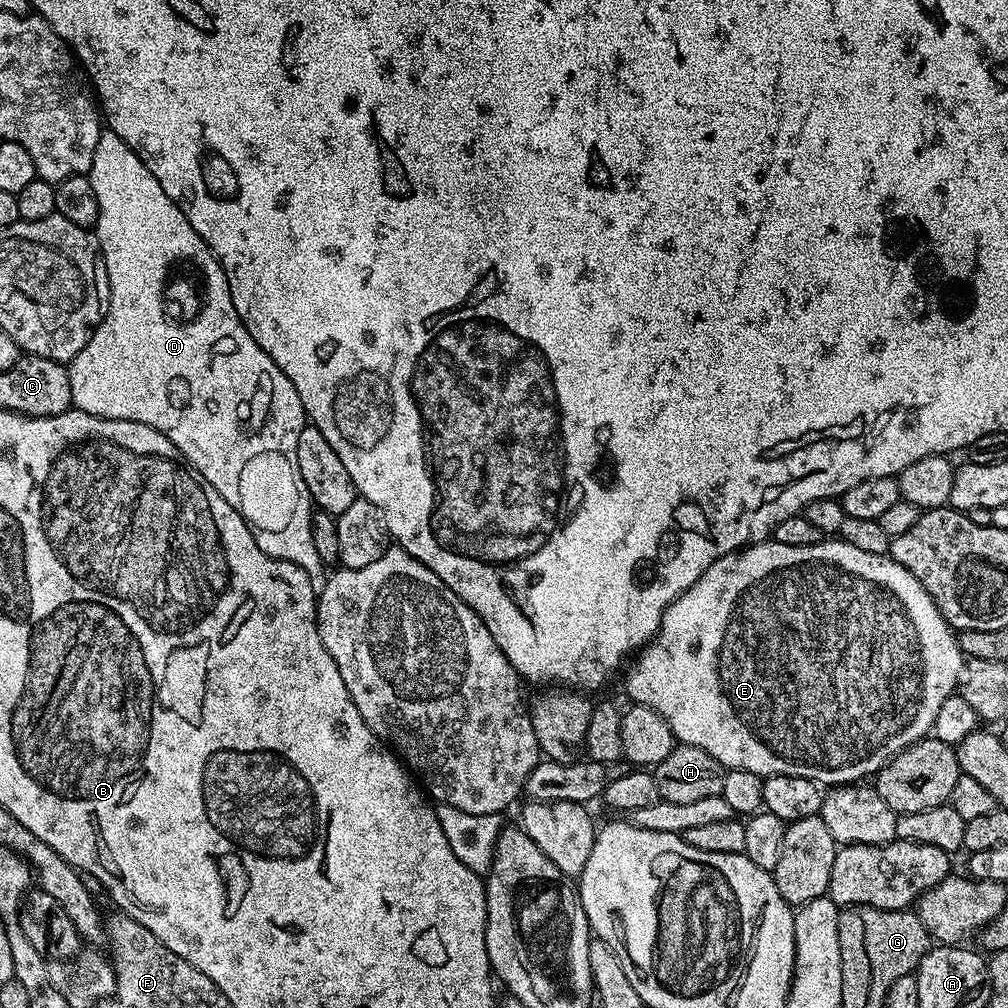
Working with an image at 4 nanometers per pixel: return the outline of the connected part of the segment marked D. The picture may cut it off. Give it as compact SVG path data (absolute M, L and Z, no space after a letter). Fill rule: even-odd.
M107 130L101 131L98 138L98 146L94 146L94 162L92 169L87 172L87 178L94 186L94 194L98 198L98 222L95 226L96 241L100 243L100 253L104 255L106 274L110 282L110 302L108 312L104 315L104 321L94 330L90 342L82 346L82 350L67 365L70 374L70 394L72 395L72 408L78 412L85 412L98 418L107 420L129 420L130 422L142 422L154 430L161 432L184 455L185 460L194 469L238 510L238 514L251 528L254 534L254 542L262 546L266 554L270 554L276 560L294 562L294 566L302 566L310 578L310 582L317 588L323 588L326 579L326 565L318 556L317 547L314 546L314 534L312 533L312 515L314 505L310 490L306 490L306 482L302 482L302 474L298 470L298 434L306 427L306 417L302 398L298 398L298 390L294 390L294 382L274 366L274 362L250 338L246 326L241 324L238 314L234 310L234 302L230 298L230 286L226 282L226 274L222 266L216 261L216 256L208 249L206 242L196 233L194 226L166 198L166 190L158 186L158 178L146 170L142 158L118 134Z

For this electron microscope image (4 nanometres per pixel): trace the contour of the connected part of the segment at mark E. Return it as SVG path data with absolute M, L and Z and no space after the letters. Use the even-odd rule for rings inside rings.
M769 538L718 558L694 586L665 610L660 629L640 649L635 660L636 664L627 665L628 673L624 676L629 701L645 704L662 714L679 743L706 750L725 770L741 768L762 777L810 778L821 786L852 786L867 781L864 780L867 776L875 777L903 748L925 739L933 731L938 710L957 691L966 663L957 633L910 570L894 562L891 555L866 554L839 538L826 538L814 546L782 546L782 542Z

